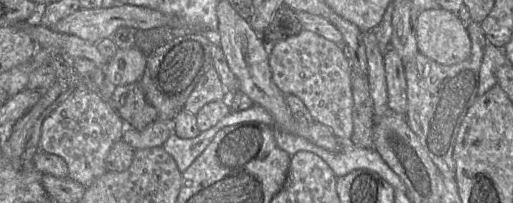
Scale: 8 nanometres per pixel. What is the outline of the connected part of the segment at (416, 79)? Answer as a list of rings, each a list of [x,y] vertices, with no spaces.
[[[468,21],[466,28],[472,48],[469,57],[462,62],[443,65],[421,52],[405,62],[407,121],[441,175],[447,178],[455,178],[454,146],[461,123],[478,97],[480,67],[488,43],[480,23]]]

